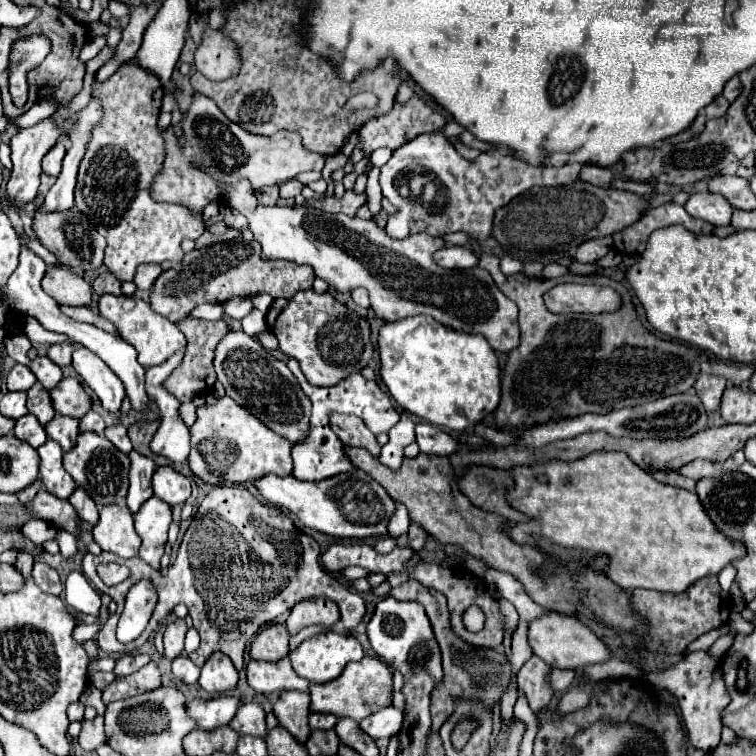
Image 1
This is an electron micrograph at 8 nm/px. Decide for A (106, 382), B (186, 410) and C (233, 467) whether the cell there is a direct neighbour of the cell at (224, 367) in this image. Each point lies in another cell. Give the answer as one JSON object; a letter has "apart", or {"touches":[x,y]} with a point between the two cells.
{"A":"apart","B":"apart","C":{"touches":[259,420]}}

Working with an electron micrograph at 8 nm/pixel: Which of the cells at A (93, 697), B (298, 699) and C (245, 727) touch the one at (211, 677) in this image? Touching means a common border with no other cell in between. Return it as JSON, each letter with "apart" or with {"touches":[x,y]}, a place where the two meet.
{"A":"apart","B":"apart","C":"apart"}

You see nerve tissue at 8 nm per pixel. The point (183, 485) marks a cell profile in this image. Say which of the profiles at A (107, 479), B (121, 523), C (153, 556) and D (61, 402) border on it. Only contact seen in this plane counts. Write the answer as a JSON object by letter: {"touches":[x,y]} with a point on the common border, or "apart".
{"A":"apart","B":"apart","C":{"touches":[163,500]},"D":"apart"}

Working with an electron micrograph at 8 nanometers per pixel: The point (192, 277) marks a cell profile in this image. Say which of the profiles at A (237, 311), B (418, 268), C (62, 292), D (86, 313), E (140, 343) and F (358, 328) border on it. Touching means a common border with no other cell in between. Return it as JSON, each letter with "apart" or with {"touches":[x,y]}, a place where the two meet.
{"A":{"touches":[235,296]},"B":{"touches":[284,259]},"C":"apart","D":"apart","E":{"touches":[161,314]},"F":{"touches":[293,294]}}

